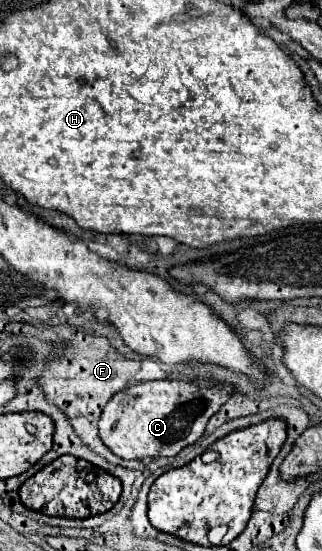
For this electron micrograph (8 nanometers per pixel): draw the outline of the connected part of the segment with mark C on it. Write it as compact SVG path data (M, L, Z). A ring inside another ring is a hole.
M158 379L148 383L138 383L132 391L132 385L118 391L104 407L100 417L100 439L122 459L144 459L144 457L172 457L178 455L184 447L198 441L204 433L208 419L232 397L236 391L234 385L202 381L202 383L176 383L172 379Z

